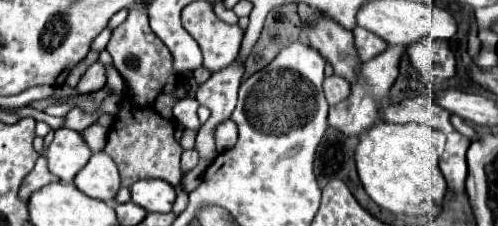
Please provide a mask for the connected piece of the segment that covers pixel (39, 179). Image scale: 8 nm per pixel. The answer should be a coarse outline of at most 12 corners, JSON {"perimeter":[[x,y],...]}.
{"perimeter":[[41,155],[23,179],[19,197],[27,201],[33,191],[59,181]]}

